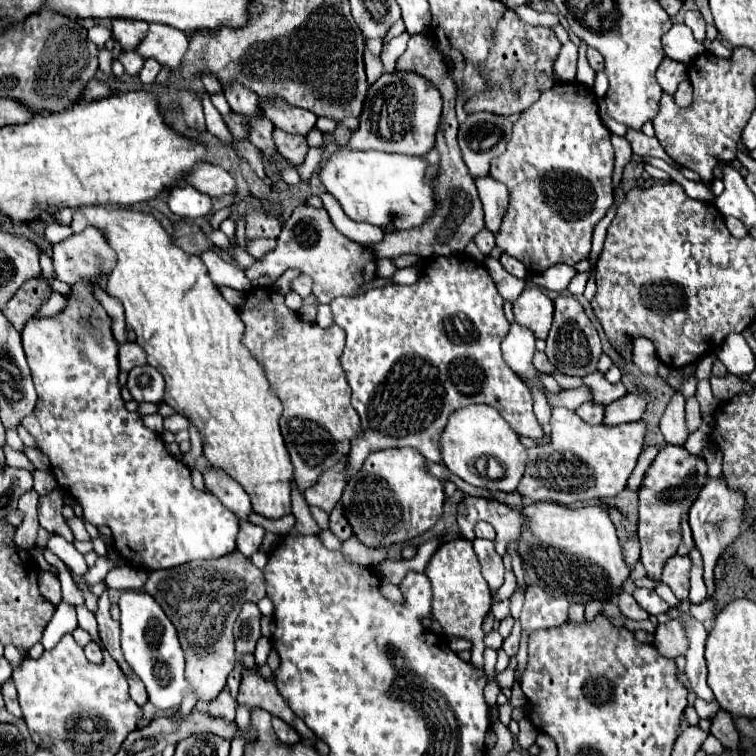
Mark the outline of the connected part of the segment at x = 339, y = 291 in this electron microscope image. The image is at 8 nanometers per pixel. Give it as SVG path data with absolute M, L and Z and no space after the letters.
M304 204L296 208L292 216L284 222L280 236L276 238L276 248L264 258L258 258L250 268L246 268L246 276L250 280L256 280L260 276L278 280L288 268L298 268L302 274L308 274L314 280L314 296L318 300L316 304L303 306L299 310L304 322L314 322L319 304L328 304L338 296L354 296L362 282L370 282L374 278L376 258L370 248L344 238L334 228L324 208Z

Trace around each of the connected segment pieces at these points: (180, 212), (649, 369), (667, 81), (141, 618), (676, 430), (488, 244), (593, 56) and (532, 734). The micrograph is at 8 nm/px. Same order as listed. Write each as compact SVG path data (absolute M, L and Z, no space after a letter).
M174 186L170 188L168 208L180 218L208 216L212 212L212 198L192 186Z
M636 340L634 342L634 358L632 362L636 366L640 366L642 372L650 374L650 376L656 376L656 368L658 368L658 358L654 354L654 346L648 342L648 340Z
M664 58L662 64L658 66L656 80L658 80L658 84L662 86L662 90L666 94L674 94L676 88L678 88L678 84L682 80L686 80L686 64L670 60L670 58Z
M128 590L122 592L118 602L122 616L122 652L130 668L140 676L146 686L148 698L160 710L176 710L182 704L182 698L190 690L186 674L184 674L184 652L180 648L178 632L174 624L168 620L160 604L144 590Z
M674 390L672 402L666 406L664 416L660 418L660 432L668 444L684 446L688 438L686 418L684 418L684 396L680 390Z
M482 228L482 230L474 236L474 240L476 240L478 248L482 250L482 254L488 254L488 252L494 248L494 234L488 232L486 228Z
M588 48L588 62L590 62L594 72L602 72L604 70L604 58L596 48Z
M520 722L520 734L518 734L518 744L520 748L530 748L536 740L536 728L530 722Z

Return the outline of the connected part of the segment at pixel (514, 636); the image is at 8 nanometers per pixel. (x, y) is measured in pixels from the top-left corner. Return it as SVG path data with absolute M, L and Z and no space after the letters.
M516 620L510 636L508 636L508 638L504 640L504 644L502 644L502 648L506 650L508 656L516 656L516 652L518 652L518 642L520 642L520 622Z

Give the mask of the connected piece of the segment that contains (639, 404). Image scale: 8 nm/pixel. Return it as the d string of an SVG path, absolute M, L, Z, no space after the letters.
M628 393L614 402L616 414L604 414L604 424L606 426L620 426L624 422L638 422L644 414L644 406L646 404L638 396Z

